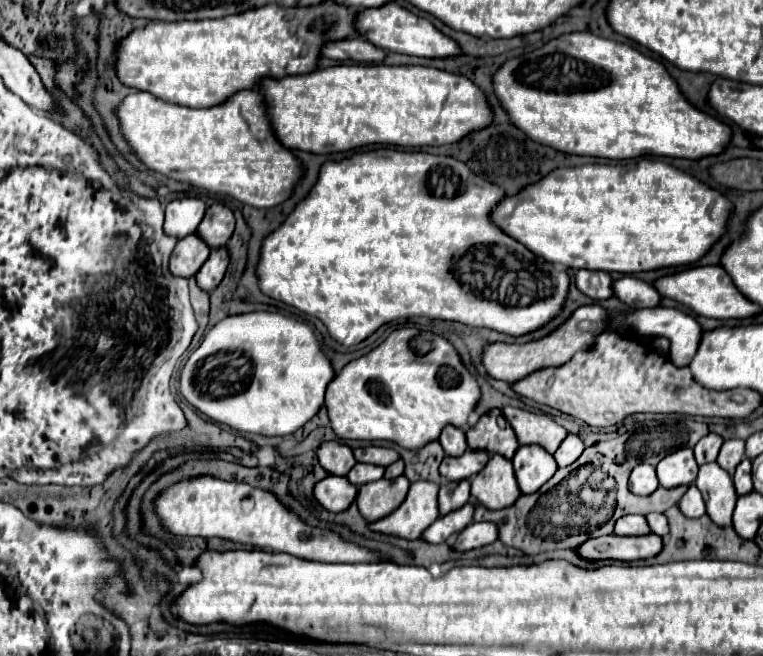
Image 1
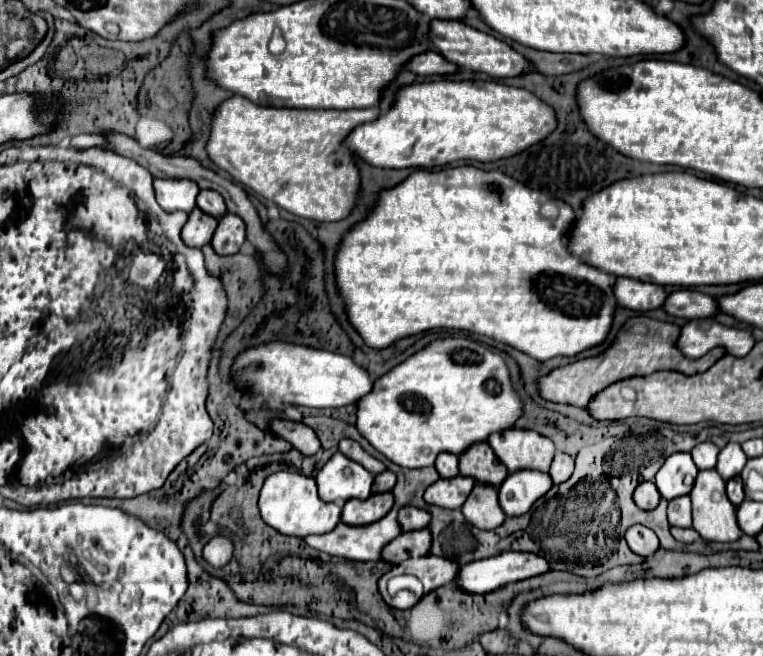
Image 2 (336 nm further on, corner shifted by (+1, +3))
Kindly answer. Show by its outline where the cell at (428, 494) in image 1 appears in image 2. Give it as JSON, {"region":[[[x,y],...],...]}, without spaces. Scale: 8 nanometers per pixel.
{"region":[[[391,508],[391,512],[387,516],[383,516],[381,520],[367,524],[367,526],[349,526],[339,522],[335,530],[327,532],[327,534],[315,534],[315,536],[305,536],[305,542],[319,550],[325,552],[329,556],[341,556],[341,558],[349,558],[349,560],[381,560],[381,550],[385,548],[385,544],[389,544],[391,540],[395,540],[401,534],[401,524],[397,520],[399,508]]]}

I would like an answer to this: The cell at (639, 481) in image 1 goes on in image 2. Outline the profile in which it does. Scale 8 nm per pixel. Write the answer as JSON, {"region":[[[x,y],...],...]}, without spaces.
{"region":[[[641,482],[635,492],[633,492],[633,500],[641,510],[653,510],[659,504],[659,490],[653,482]]]}

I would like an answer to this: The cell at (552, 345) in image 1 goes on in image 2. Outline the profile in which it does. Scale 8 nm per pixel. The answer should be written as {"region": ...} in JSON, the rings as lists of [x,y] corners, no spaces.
{"region":[[[633,316],[627,320],[627,328],[621,326],[621,330],[617,332],[617,342],[613,342],[605,352],[551,370],[549,374],[537,378],[537,390],[545,400],[585,408],[595,392],[601,392],[607,384],[613,384],[615,380],[623,380],[629,376],[647,376],[655,370],[679,370],[683,374],[697,374],[711,368],[725,354],[725,350],[719,346],[697,360],[687,360],[675,348],[677,334],[679,326],[675,324],[659,322],[647,316]]]}

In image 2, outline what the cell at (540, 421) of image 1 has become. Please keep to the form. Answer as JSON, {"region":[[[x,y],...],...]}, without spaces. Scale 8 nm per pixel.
{"region":[[[507,428],[491,434],[489,444],[509,472],[523,468],[547,472],[555,454],[553,440],[535,430]]]}

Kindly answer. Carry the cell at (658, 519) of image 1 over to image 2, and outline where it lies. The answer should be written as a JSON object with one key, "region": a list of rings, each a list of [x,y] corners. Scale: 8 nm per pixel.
{"region":[[[671,528],[671,536],[683,544],[691,544],[699,538],[699,534],[693,528]]]}

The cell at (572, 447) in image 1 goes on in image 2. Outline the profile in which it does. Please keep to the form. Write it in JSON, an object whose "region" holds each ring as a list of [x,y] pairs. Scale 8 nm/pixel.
{"region":[[[555,452],[555,458],[549,468],[549,476],[553,478],[553,484],[561,484],[573,474],[573,458],[565,452]]]}

